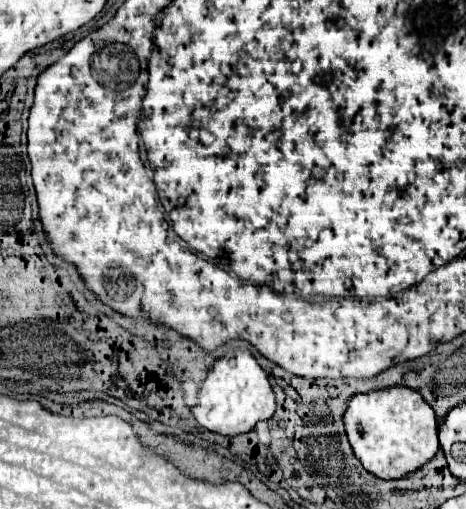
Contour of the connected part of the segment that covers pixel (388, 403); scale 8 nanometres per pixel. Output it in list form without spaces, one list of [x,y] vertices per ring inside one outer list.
[[[408,386],[352,396],[342,420],[356,458],[378,478],[402,478],[424,466],[440,448],[434,410],[424,402],[420,392]]]

